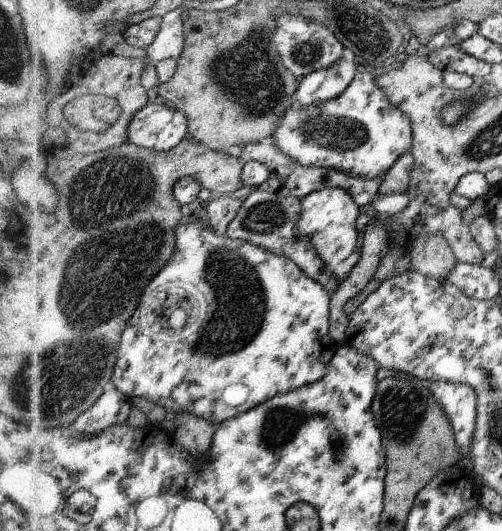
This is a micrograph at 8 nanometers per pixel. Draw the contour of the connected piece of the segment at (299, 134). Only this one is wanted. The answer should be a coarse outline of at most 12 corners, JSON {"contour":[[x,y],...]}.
{"contour":[[357,72],[338,97],[295,103],[279,150],[301,166],[384,177],[410,116]]}

